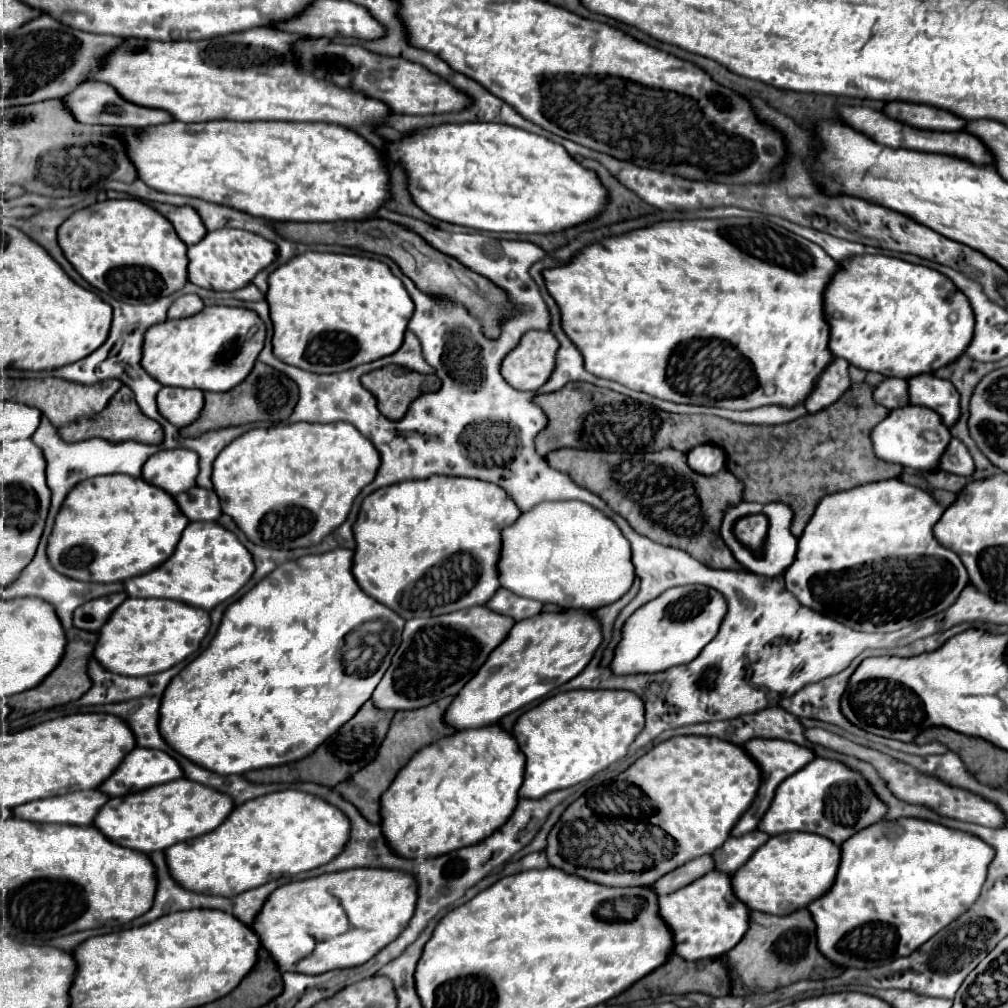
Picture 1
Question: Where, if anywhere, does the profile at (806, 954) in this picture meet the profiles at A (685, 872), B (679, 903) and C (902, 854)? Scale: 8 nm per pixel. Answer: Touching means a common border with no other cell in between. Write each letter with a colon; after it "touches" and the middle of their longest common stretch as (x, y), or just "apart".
A: apart
B: touches (742, 937)
C: touches (817, 944)

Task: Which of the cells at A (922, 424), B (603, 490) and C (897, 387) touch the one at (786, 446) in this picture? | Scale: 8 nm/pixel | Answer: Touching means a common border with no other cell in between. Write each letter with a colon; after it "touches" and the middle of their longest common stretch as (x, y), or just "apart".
A: touches (873, 448)
B: touches (616, 451)
C: touches (877, 402)

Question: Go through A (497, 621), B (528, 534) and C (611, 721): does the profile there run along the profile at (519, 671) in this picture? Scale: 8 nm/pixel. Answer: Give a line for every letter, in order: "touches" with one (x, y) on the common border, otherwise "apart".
A: touches (485, 660)
B: touches (577, 609)
C: touches (542, 698)

